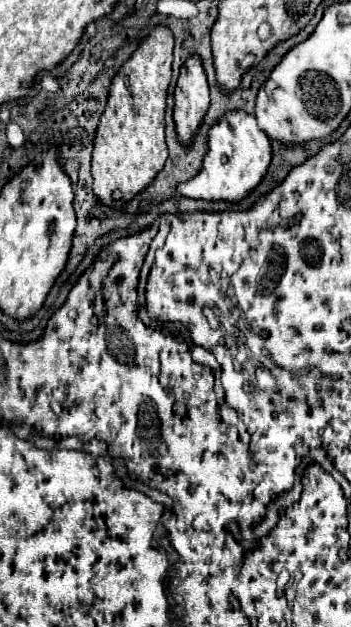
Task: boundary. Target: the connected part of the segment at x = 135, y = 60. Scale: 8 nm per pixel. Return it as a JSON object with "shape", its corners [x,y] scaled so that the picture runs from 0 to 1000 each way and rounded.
{"shape":[[[444,43],[359,97],[348,113],[319,126],[308,167],[285,187],[262,244],[262,301],[291,327],[325,330],[330,324],[376,321],[467,266],[479,250],[467,177],[490,126],[490,75],[490,53],[473,43]]]}

